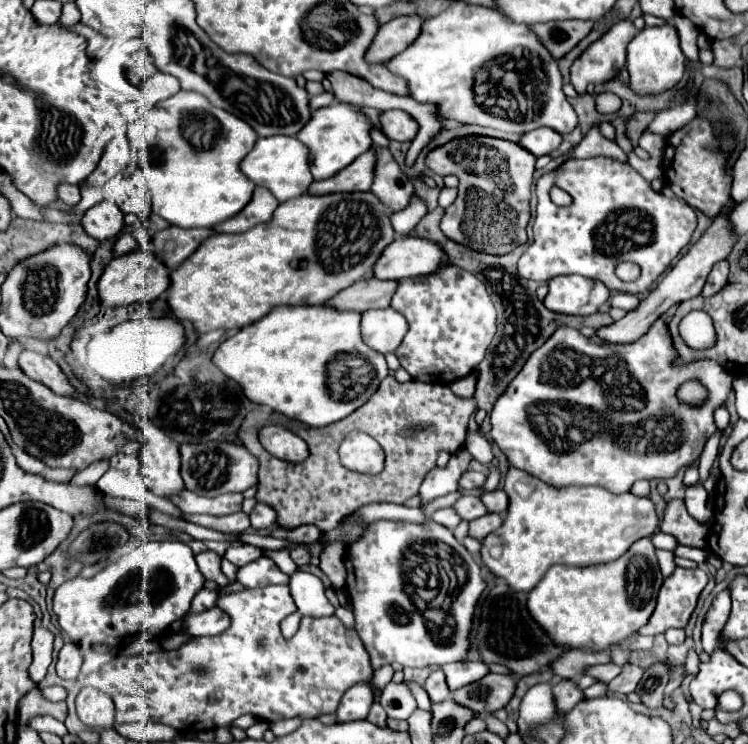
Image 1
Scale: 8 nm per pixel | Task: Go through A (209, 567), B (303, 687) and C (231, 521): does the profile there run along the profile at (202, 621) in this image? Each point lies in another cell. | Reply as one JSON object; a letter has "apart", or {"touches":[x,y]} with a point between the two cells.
{"A":"apart","B":{"touches":[221,632]},"C":"apart"}

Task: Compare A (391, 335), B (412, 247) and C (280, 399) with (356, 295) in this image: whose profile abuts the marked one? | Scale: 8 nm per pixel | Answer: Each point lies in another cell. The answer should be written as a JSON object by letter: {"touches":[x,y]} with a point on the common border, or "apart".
{"A":{"touches":[375,308]},"B":{"touches":[382,279]},"C":{"touches":[342,310]}}

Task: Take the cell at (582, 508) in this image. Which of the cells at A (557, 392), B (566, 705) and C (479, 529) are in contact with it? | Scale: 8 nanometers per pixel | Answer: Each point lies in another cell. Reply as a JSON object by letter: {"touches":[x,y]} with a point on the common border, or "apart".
{"A":{"touches":[566,485]},"B":"apart","C":{"touches":[495,530]}}

